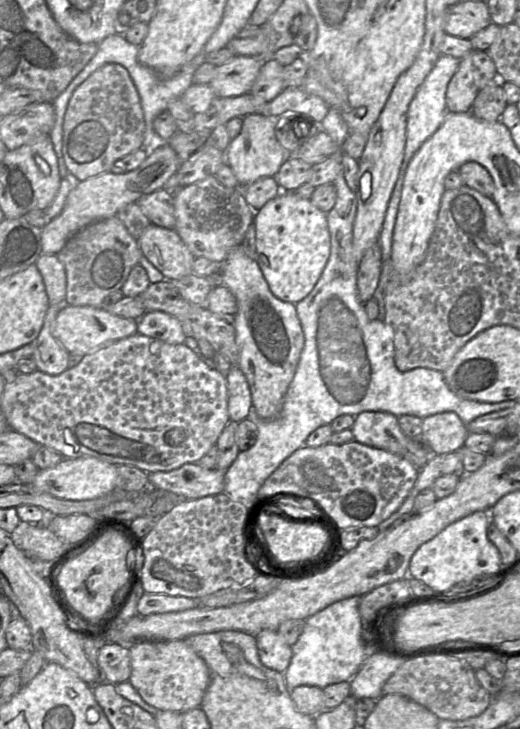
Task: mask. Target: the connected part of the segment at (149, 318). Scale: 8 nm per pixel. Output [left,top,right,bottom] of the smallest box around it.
[137,311,187,345]

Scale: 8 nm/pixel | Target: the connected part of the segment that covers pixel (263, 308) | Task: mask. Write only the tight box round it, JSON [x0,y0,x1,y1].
[220,246,304,418]

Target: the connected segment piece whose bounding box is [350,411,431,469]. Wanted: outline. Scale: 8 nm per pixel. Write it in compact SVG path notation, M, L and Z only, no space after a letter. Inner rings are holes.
M365 411L355 416L354 424L350 429L353 439L361 444L376 449L397 454L410 461L418 469L424 467L431 459L431 451L421 440L406 436L398 424L398 417L388 412Z

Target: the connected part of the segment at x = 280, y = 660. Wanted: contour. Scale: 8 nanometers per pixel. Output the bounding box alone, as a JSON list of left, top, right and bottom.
[255,630,292,673]

